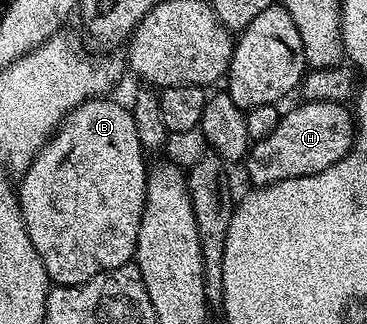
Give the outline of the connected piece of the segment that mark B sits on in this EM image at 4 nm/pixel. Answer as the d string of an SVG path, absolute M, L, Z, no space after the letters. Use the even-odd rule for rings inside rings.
M107 95L92 97L82 101L72 113L68 113L59 124L55 134L48 141L47 145L33 159L31 166L21 175L23 182L17 185L17 200L19 210L25 223L25 231L29 231L29 239L41 255L41 263L45 263L47 278L55 285L80 285L105 271L113 271L117 267L128 264L135 256L137 247L137 235L141 231L141 215L145 207L145 195L147 194L147 174L149 172L148 162L143 162L145 150L141 145L141 140L137 137L137 129L134 127L134 119L130 108L119 101L110 101L112 98Z

